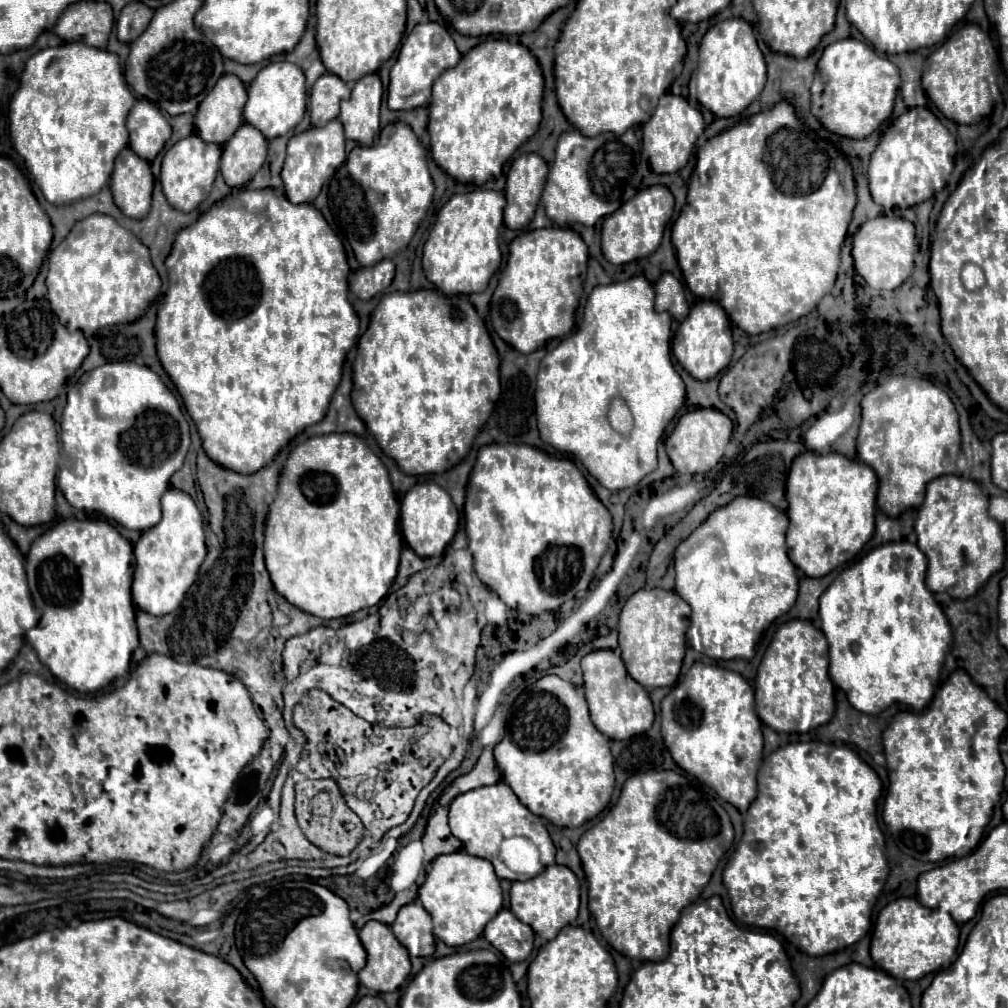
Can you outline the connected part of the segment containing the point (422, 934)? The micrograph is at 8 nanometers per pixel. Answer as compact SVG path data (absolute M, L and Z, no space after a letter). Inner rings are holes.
M410 902L402 906L390 930L394 932L398 942L410 952L410 956L432 956L434 954L432 918L420 902Z

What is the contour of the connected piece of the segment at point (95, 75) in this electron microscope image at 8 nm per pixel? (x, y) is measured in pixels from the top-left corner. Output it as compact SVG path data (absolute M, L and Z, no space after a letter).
M72 42L40 50L26 62L20 88L10 102L10 140L48 202L56 206L70 204L108 186L114 158L128 144L126 116L132 104L134 96L124 80L118 56L112 52Z

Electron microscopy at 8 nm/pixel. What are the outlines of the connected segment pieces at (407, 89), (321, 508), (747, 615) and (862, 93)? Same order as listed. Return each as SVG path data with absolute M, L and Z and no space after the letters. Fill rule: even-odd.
M438 22L416 24L414 30L406 36L398 58L390 70L390 84L388 84L388 108L390 110L414 110L418 106L426 106L430 102L430 90L434 80L454 68L460 62L460 52L448 34L448 30Z
M324 434L324 436L314 436L308 438L304 444L298 444L286 464L284 470L280 474L278 480L278 496L276 500L270 504L270 512L266 518L265 539L264 539L264 558L265 565L270 572L272 584L276 588L278 594L282 594L290 604L294 604L296 608L318 616L318 618L340 618L340 616L348 616L352 612L358 612L362 608L374 606L378 604L390 590L396 572L398 572L398 560L400 560L400 550L402 550L402 534L396 534L398 528L398 500L396 494L392 490L390 484L390 476L386 466L382 464L382 460L356 436L356 434Z
M738 496L728 506L714 510L674 554L676 592L692 606L692 624L686 632L689 645L716 660L752 658L762 632L782 614L786 614L798 596L796 568L786 554L788 516L770 502L750 496Z
M854 38L832 42L824 48L822 58L818 60L816 82L810 88L812 114L834 134L854 140L868 138L890 118L898 84L898 68L888 58L876 54L870 44ZM846 42L854 42L854 46L846 46ZM870 54L874 54L874 58L870 58Z

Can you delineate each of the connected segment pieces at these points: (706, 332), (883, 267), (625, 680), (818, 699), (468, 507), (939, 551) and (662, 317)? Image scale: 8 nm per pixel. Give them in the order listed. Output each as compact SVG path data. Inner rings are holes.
M698 302L692 306L688 318L680 324L672 338L672 354L678 360L678 364L700 382L706 382L706 378L716 378L718 372L722 372L732 358L734 342L730 332L730 320L720 304L716 302Z
M878 216L874 220L864 222L860 230L854 234L854 248L852 248L854 268L874 290L898 288L912 274L916 252L918 244L914 236L914 224L904 218Z
M594 650L582 658L584 692L594 726L610 740L628 740L646 732L654 720L654 708L648 692L634 682L620 658L618 650Z
M808 620L786 622L770 642L754 683L758 718L776 732L808 732L834 716L834 684L828 676L828 642Z
M488 444L488 446L480 448L476 464L474 464L472 474L470 474L470 484L468 484L468 490L466 490L464 520L466 520L466 536L468 536L468 542L470 542L468 548L470 548L472 556L474 556L474 570L478 574L478 578L492 592L496 592L500 596L500 600L508 608L518 610L518 612L526 612L526 614L540 614L540 612L546 612L546 610L558 610L566 600L582 594L588 588L588 584L592 580L592 574L594 574L602 554L606 552L608 540L612 536L612 516L610 516L610 512L596 498L596 494L590 490L588 482L584 480L582 472L574 466L574 462L570 462L570 460L556 460L556 458L548 456L546 452L542 452L538 448L532 448L528 444Z
M948 474L932 480L916 518L918 548L928 556L926 586L932 592L948 592L952 598L970 598L1002 568L1002 526L988 514L988 496L974 480Z
M644 276L608 286L596 286L584 306L580 328L566 336L542 360L536 386L538 426L542 426L540 438L556 450L576 456L608 490L636 486L656 468L656 444L684 404L684 382L670 360L670 324L670 314L656 314L654 288ZM614 398L622 398L634 416L634 430L630 436L620 436L614 428L606 430L608 408Z

